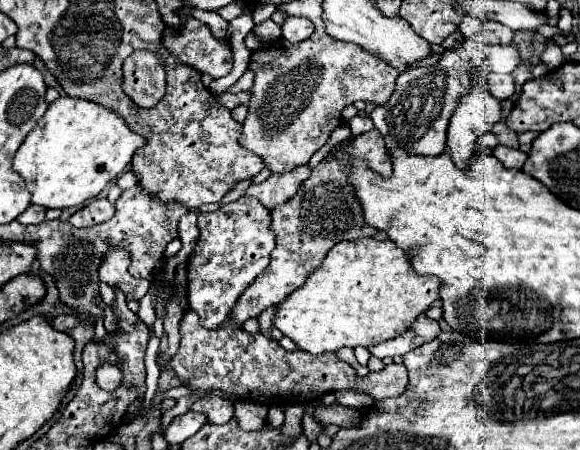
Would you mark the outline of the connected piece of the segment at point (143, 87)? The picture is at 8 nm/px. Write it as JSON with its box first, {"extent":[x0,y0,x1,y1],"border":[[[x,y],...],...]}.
{"extent":[124,51,166,107],"border":[[[134,51],[124,61],[124,91],[140,107],[152,107],[166,95],[166,65],[152,51]]]}

